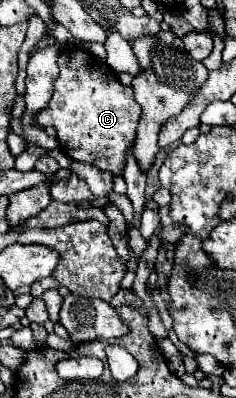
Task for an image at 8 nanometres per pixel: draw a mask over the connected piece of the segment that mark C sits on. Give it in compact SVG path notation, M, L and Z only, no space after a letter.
M62 50L58 58L60 76L54 82L54 94L46 106L46 110L40 110L36 114L36 124L40 128L54 126L58 132L58 142L64 154L68 154L76 162L88 162L94 164L100 170L110 170L116 176L120 176L126 168L126 152L132 146L136 138L136 124L140 116L138 102L132 96L132 88L118 82L118 76L110 66L102 64L94 54L88 54L86 50Z

